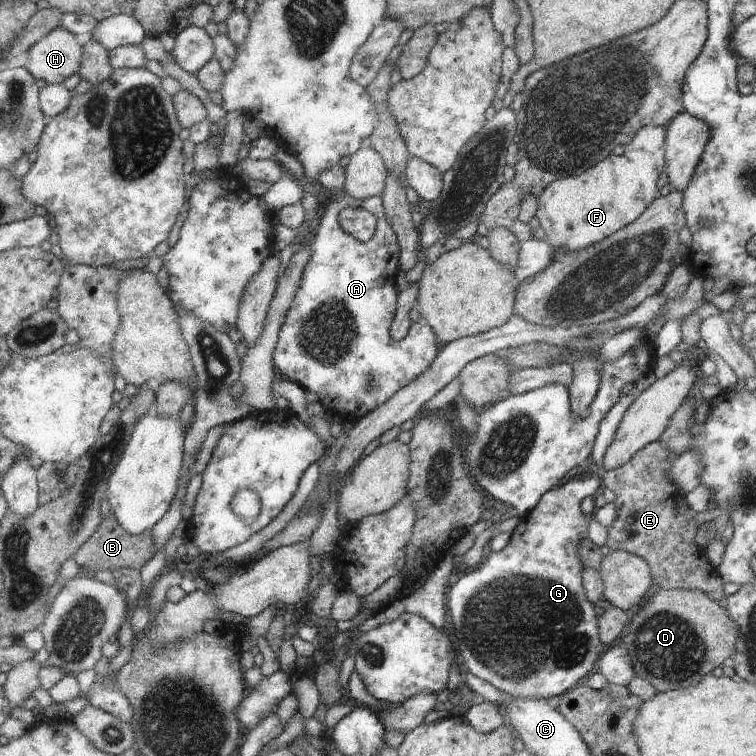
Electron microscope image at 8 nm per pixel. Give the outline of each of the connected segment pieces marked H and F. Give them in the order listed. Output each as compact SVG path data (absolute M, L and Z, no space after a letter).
M60 27L38 41L30 50L28 69L38 79L63 85L74 74L80 74L85 47L70 29Z
M643 126L626 145L624 155L608 156L580 176L551 182L539 194L535 216L540 220L547 239L519 242L519 259L514 272L517 282L544 270L558 248L581 251L608 238L634 222L658 198L658 180L665 169L665 130L665 127Z

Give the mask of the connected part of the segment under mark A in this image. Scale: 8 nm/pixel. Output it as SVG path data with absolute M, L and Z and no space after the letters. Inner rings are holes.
M345 193L330 197L327 208L313 231L313 255L296 300L284 321L275 352L275 365L280 374L300 384L304 389L315 392L325 410L339 415L344 425L346 422L356 424L365 419L396 396L402 387L406 388L429 371L443 347L437 332L424 319L413 322L410 334L404 340L397 341L391 334L393 321L397 319L399 312L401 296L401 292L396 288L399 283L398 274L404 268L401 261L401 241L390 226L386 213L385 200L382 197L370 197L367 203ZM350 206L367 207L377 215L377 235L370 242L358 240L341 225L341 212ZM370 376L376 385L372 391L368 391Z

